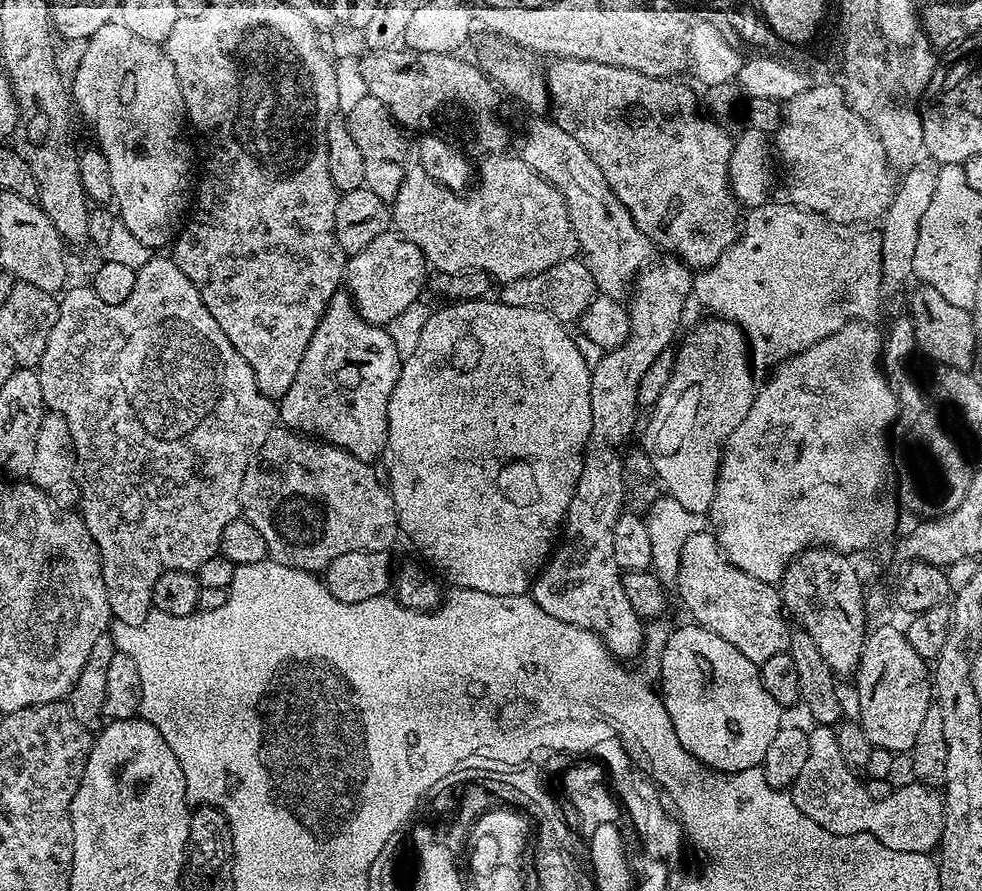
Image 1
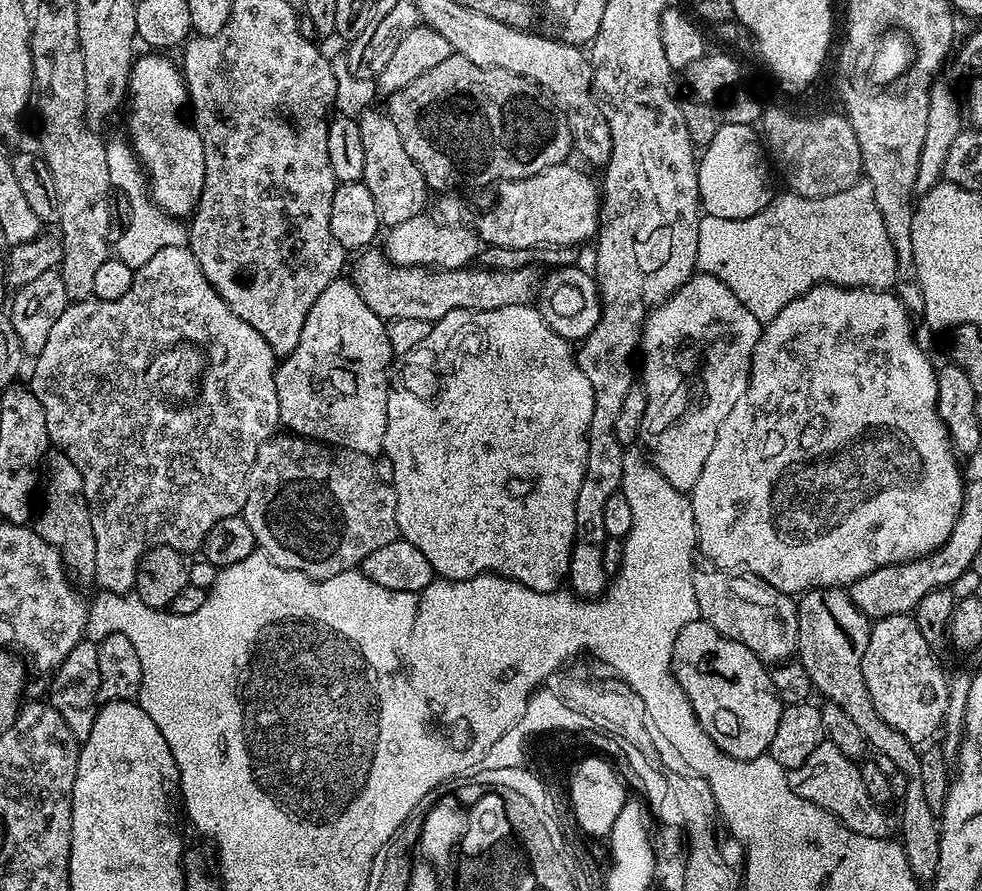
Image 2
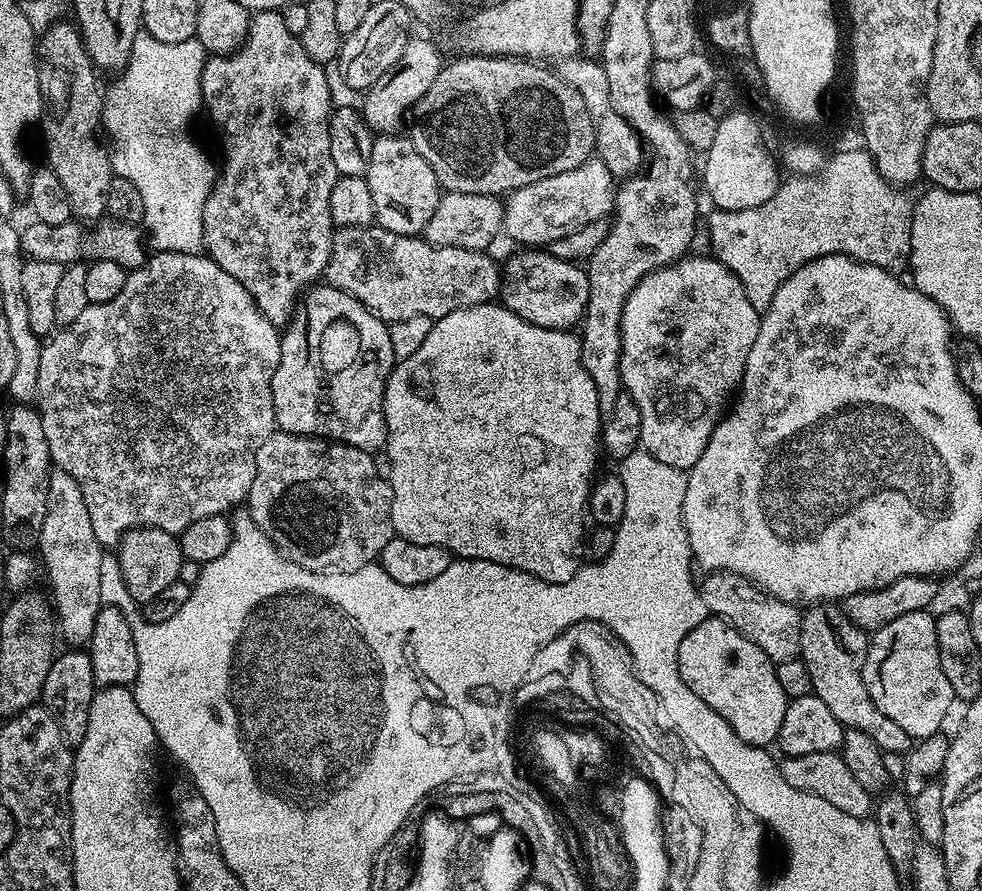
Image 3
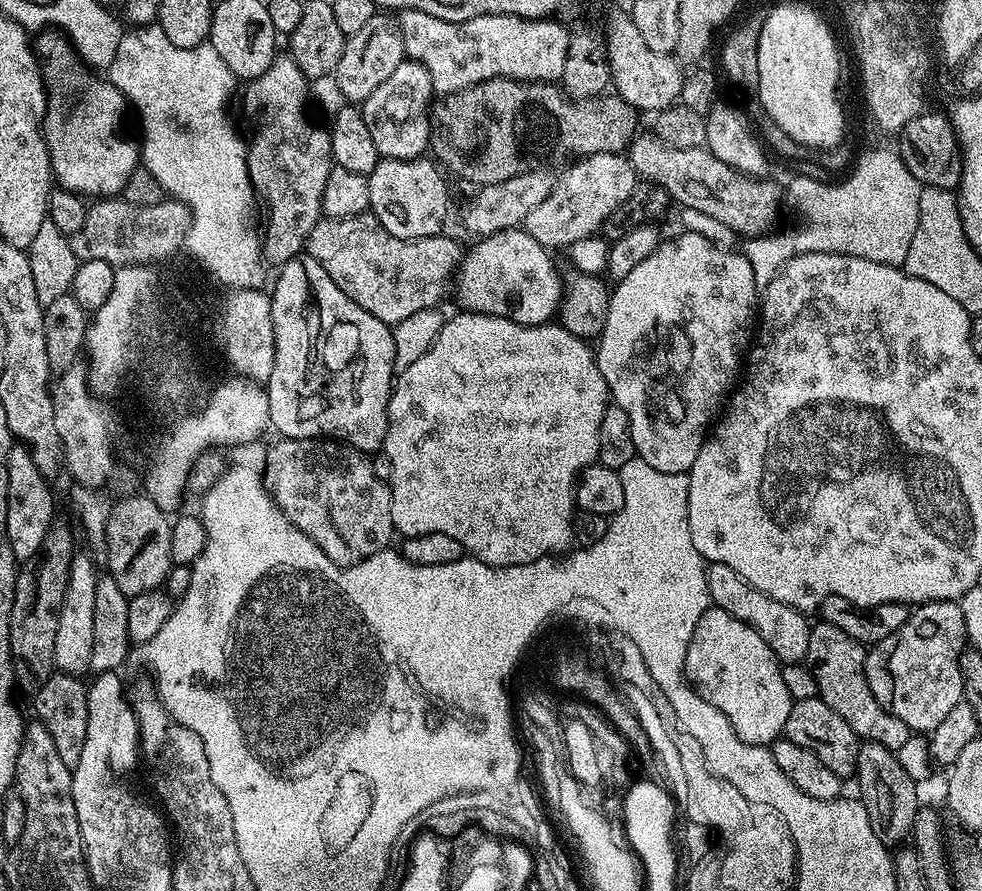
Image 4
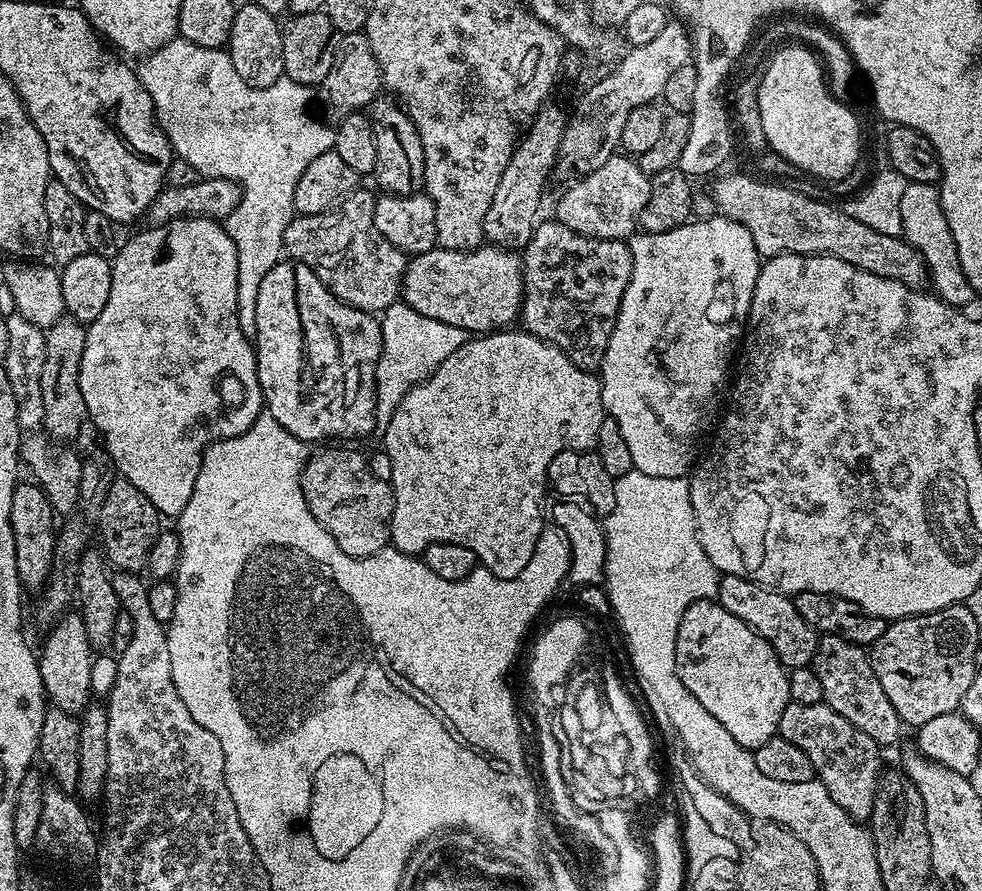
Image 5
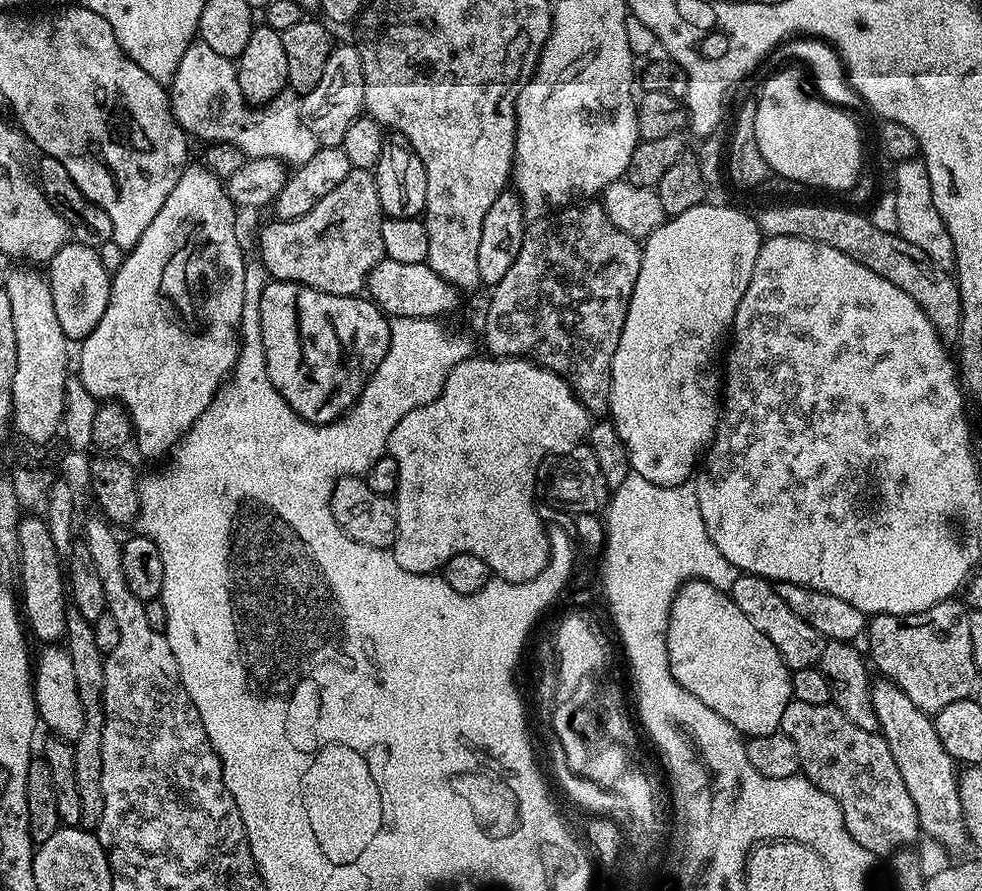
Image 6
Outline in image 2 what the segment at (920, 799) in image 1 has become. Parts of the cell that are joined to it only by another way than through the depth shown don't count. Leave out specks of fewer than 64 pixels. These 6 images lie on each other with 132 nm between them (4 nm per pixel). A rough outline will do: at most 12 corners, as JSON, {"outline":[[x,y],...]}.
{"outline":[[827,742],[788,772],[790,790],[850,830],[889,835],[857,761]]}

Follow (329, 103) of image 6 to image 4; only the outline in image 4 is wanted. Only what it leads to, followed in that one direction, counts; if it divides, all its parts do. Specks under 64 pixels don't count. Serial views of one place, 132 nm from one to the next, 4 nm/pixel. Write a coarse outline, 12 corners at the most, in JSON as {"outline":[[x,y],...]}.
{"outline":[[377,14],[345,39],[334,73],[363,105],[405,58],[399,23]]}

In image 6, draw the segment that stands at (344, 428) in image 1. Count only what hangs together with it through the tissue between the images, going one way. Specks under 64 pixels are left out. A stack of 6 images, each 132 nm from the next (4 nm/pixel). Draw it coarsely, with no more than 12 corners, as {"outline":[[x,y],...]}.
{"outline":[[272,280],[270,382],[306,422],[356,405],[389,317],[363,295]]}

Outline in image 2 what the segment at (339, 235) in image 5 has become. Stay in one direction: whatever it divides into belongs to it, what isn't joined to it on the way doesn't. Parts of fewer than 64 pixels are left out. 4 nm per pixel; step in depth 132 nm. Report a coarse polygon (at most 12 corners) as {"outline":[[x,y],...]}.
{"outline":[[379,247],[350,279],[387,322],[532,304],[522,270],[413,268]]}

